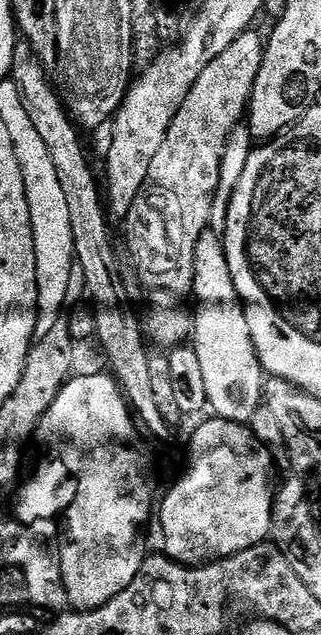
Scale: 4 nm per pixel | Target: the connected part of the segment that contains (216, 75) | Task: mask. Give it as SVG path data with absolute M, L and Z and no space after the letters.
M252 29L237 37L225 53L213 57L213 61L201 69L201 77L197 77L189 97L185 97L181 109L173 117L165 141L161 141L161 149L157 149L157 157L149 161L145 185L141 185L126 219L122 220L121 227L127 234L127 251L131 254L129 263L144 288L168 291L180 297L190 296L195 290L195 249L200 236L208 230L211 211L217 205L215 195L219 191L223 154L228 139L248 110L257 73L261 73L265 39L257 31Z

